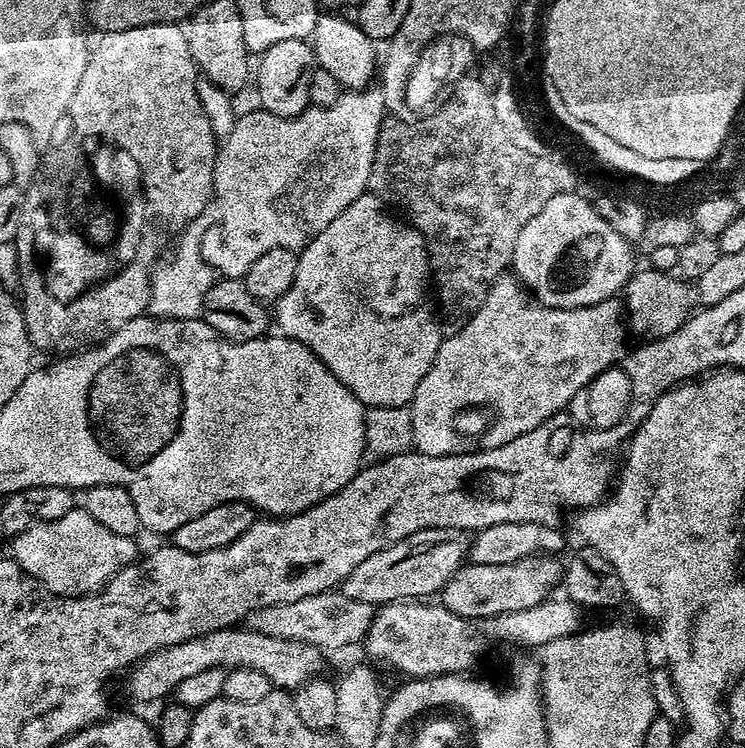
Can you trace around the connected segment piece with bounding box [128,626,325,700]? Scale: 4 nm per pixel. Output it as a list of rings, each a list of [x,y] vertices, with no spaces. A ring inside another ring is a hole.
[[[247,626],[220,628],[217,632],[208,632],[204,636],[197,636],[194,640],[175,644],[148,656],[131,671],[128,688],[136,700],[160,700],[163,696],[171,697],[177,686],[186,682],[186,678],[191,678],[202,670],[249,668],[266,674],[266,678],[270,678],[277,689],[299,690],[321,675],[320,667],[324,664],[324,656],[325,653],[313,644],[286,638],[270,638],[270,634],[254,632]]]

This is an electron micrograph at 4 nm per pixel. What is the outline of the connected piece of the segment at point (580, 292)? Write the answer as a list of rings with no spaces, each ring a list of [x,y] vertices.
[[[559,195],[550,198],[530,222],[518,234],[518,246],[514,246],[511,267],[516,268],[515,275],[525,289],[533,292],[535,299],[545,308],[585,308],[611,300],[616,291],[623,289],[637,271],[636,256],[632,253],[633,245],[606,218],[599,213],[596,206],[578,200],[573,195]]]

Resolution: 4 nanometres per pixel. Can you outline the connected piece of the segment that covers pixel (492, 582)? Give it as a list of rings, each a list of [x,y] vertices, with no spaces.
[[[556,554],[531,556],[518,562],[510,562],[502,566],[489,564],[465,563],[443,590],[442,603],[463,620],[473,622],[487,621],[498,614],[506,614],[514,610],[530,610],[530,606],[538,606],[549,599],[556,587],[561,587],[565,577],[565,561]]]

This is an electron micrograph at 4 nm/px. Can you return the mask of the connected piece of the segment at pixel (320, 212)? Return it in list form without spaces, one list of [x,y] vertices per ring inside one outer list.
[[[369,86],[363,90],[345,91],[332,108],[312,106],[302,115],[293,116],[290,120],[281,120],[279,116],[263,110],[255,111],[248,112],[245,116],[241,115],[237,119],[235,126],[230,130],[230,134],[223,137],[216,153],[214,192],[218,197],[218,204],[220,200],[220,216],[224,219],[224,236],[228,239],[228,261],[224,264],[223,275],[229,280],[241,279],[250,270],[250,266],[254,266],[254,262],[258,262],[258,258],[262,258],[262,254],[266,254],[270,250],[275,248],[303,250],[315,236],[322,234],[322,230],[326,230],[326,226],[330,226],[330,222],[334,222],[334,218],[338,218],[338,214],[342,214],[342,210],[346,210],[346,206],[350,206],[350,202],[354,202],[369,191],[368,179],[370,178],[372,163],[376,157],[378,134],[386,119],[384,93],[376,86]]]

